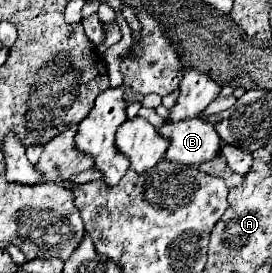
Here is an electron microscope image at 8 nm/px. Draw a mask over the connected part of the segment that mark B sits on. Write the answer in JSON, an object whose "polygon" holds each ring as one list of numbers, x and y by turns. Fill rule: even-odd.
{"polygon":[[200,117,180,123,164,123,158,127,158,133,170,141,166,159,190,167,198,167,200,163,214,159,222,147,214,125]]}

